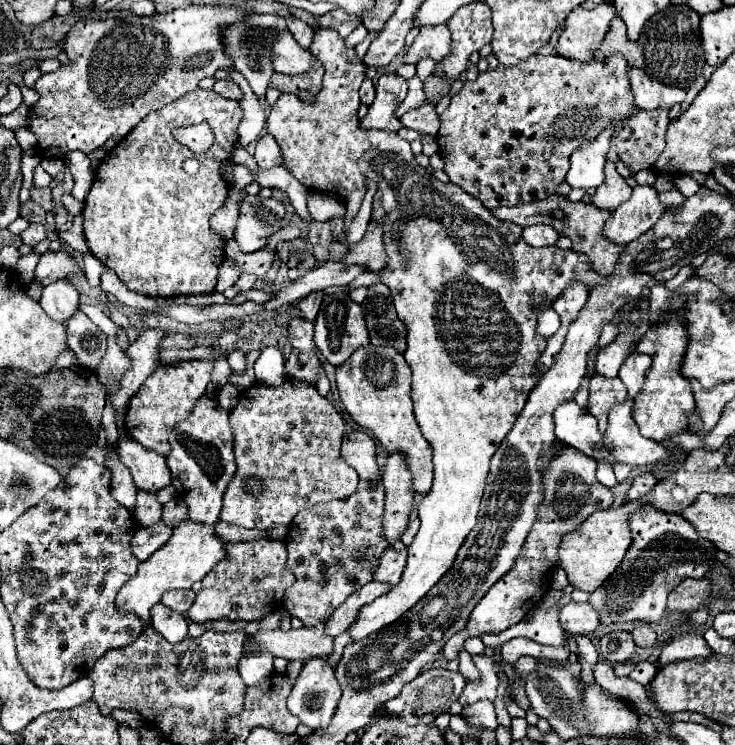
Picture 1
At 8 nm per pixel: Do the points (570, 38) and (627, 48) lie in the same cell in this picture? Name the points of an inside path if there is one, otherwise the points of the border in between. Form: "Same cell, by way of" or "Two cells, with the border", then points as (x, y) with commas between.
Two cells, with the border (595, 57), (594, 54), (601, 48), (601, 45), (603, 44), (603, 41), (605, 40), (607, 33), (609, 32), (611, 21), (616, 16), (618, 16)

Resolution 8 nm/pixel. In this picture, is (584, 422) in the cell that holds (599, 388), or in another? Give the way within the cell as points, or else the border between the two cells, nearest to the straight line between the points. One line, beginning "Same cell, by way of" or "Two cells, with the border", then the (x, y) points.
Two cells, with the border (586, 408), (591, 415), (597, 418), (599, 431), (605, 432), (609, 411), (617, 403), (622, 403), (622, 400), (628, 396)

